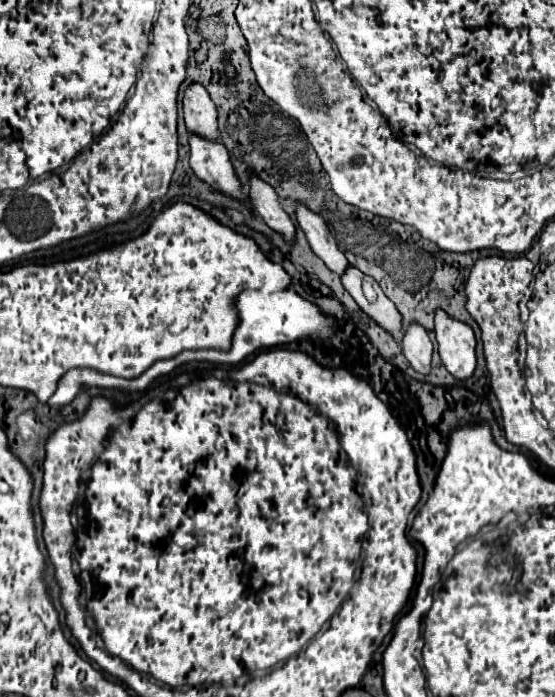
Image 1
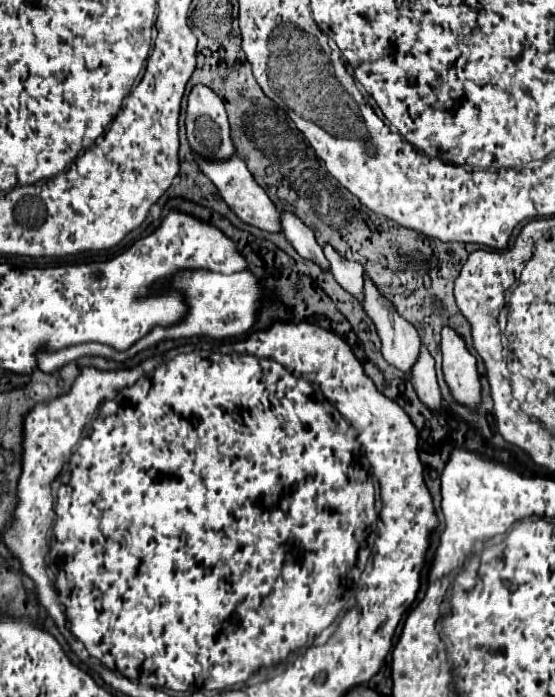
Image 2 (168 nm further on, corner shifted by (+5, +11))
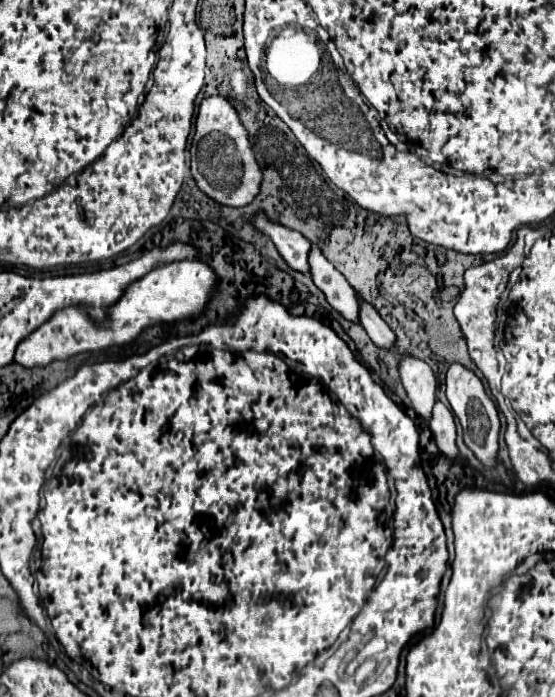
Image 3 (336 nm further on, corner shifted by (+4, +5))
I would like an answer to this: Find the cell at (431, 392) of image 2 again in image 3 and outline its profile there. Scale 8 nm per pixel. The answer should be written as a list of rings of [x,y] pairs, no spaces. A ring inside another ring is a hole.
[[[439,401],[435,403],[435,415],[431,417],[431,433],[435,437],[435,443],[441,451],[441,455],[445,455],[449,461],[457,461],[459,459],[459,449],[455,445],[455,421],[451,411]]]

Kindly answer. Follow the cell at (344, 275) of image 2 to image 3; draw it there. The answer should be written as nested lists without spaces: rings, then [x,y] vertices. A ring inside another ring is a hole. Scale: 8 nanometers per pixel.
[[[361,301],[361,325],[363,329],[367,331],[369,339],[381,347],[381,349],[395,349],[397,345],[397,337],[395,333],[391,331],[391,327],[381,319],[381,315],[369,305],[369,303],[363,303]]]

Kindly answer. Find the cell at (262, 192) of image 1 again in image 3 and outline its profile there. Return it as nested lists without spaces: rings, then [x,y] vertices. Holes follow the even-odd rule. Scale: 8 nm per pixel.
[[[313,247],[311,249],[311,277],[313,283],[325,293],[327,303],[341,313],[347,321],[359,323],[359,299],[355,297],[357,293],[351,289],[351,285],[347,283],[347,279],[335,271],[335,267],[331,267],[327,263],[327,259],[323,259],[323,253]]]

